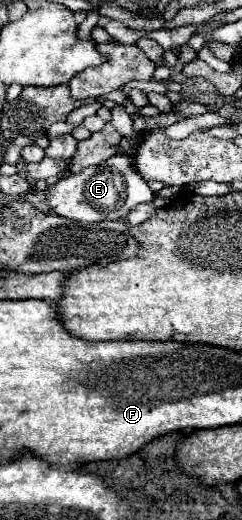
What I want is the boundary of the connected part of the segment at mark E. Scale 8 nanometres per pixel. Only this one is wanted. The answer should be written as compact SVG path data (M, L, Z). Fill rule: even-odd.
M127 155L111 157L97 167L83 169L81 173L69 175L59 183L47 187L49 207L61 217L69 217L81 223L99 223L103 219L123 219L139 203L147 203L151 199L153 199L153 191L149 189L147 181L143 181L141 177L137 177L137 173L133 173L133 169L129 169Z

